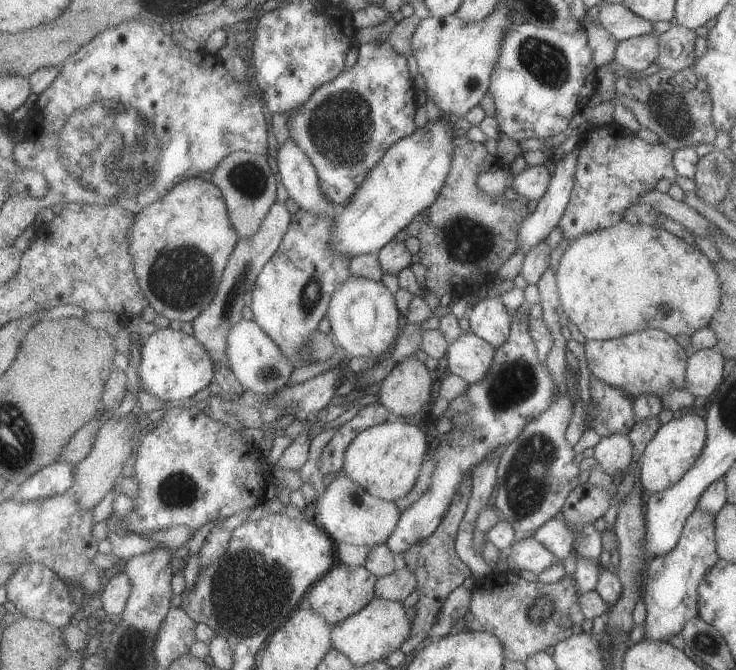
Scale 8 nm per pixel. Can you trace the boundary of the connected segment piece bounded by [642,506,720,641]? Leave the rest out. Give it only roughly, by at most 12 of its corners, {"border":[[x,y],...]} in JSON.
{"border":[[698,506],[642,592],[646,639],[697,617],[699,581],[719,560],[715,515]]}

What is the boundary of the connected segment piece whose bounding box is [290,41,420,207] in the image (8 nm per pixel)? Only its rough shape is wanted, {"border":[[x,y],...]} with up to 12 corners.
{"border":[[389,41],[291,112],[342,207],[418,132],[418,87]]}

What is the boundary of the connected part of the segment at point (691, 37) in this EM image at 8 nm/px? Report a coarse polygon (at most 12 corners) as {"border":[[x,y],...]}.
{"border":[[676,22],[658,38],[655,64],[676,73],[695,62],[695,30]]}

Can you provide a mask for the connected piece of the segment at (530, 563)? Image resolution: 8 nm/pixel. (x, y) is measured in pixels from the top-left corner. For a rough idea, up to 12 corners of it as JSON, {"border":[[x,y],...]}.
{"border":[[535,537],[509,553],[519,570],[537,575],[560,561]]}

